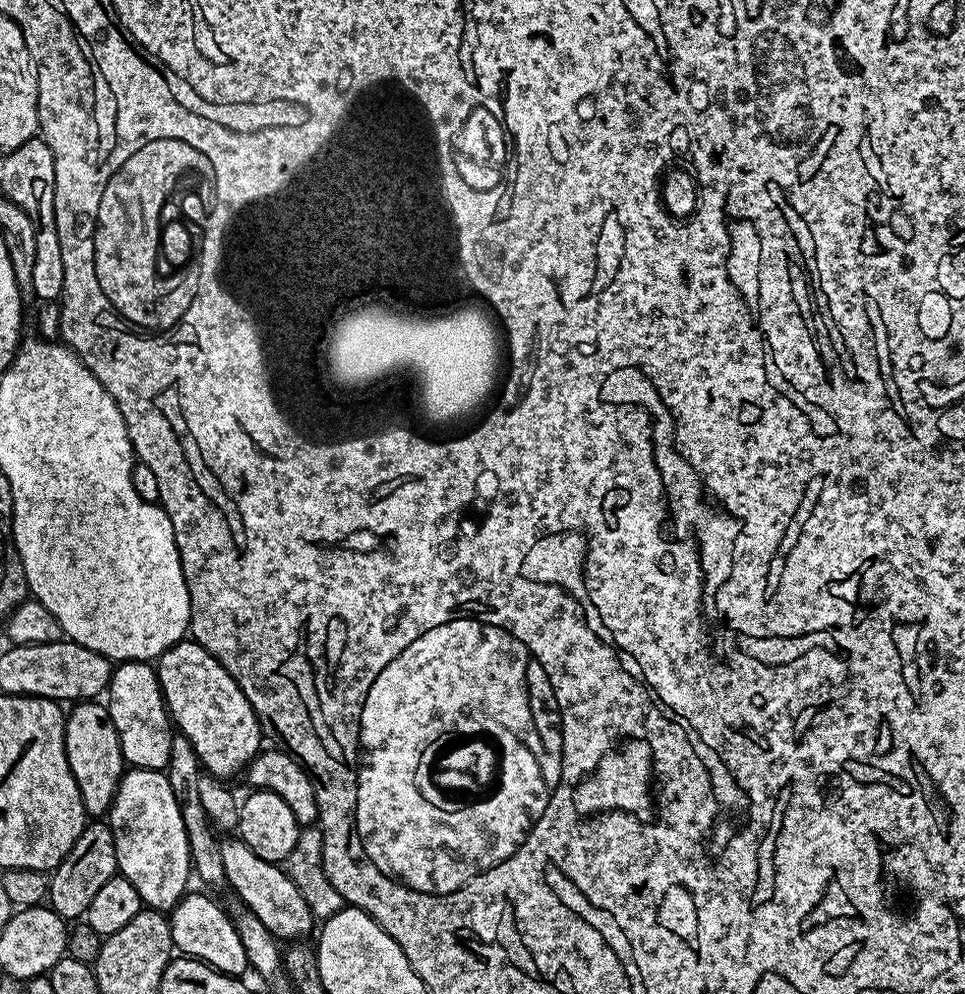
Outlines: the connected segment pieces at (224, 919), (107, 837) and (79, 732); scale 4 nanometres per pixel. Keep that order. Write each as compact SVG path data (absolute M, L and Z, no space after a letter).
M195 890L184 895L170 913L172 943L185 957L203 960L225 976L243 977L249 971L246 950L242 950L242 938L238 938L236 925L227 911L223 912L208 896Z
M104 822L85 823L78 842L70 846L70 854L66 854L66 858L51 873L47 903L64 921L79 921L87 913L90 902L94 902L98 890L102 890L102 886L106 886L106 882L110 882L117 872L116 847L111 827Z
M80 702L73 712L67 713L64 721L64 749L82 794L85 813L92 818L100 818L112 807L112 799L120 785L120 777L126 771L126 761L120 743L118 730L110 718L107 707L100 702Z

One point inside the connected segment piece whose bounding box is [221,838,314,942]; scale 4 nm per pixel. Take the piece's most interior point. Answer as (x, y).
(266, 889)

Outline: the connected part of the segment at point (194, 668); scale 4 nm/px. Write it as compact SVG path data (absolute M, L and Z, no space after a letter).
M191 638L163 652L155 669L169 717L191 742L203 771L219 778L241 775L262 751L262 729L236 679Z

